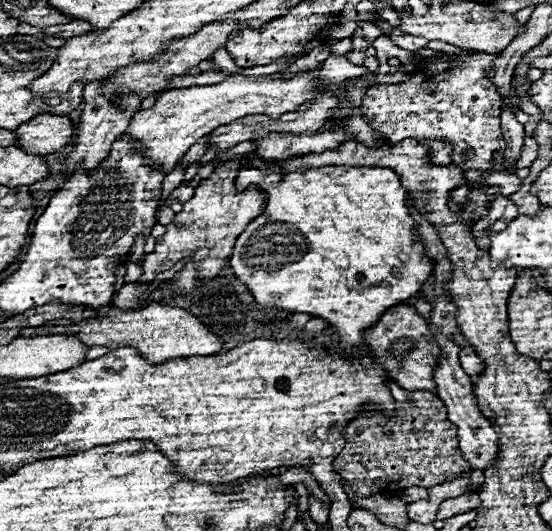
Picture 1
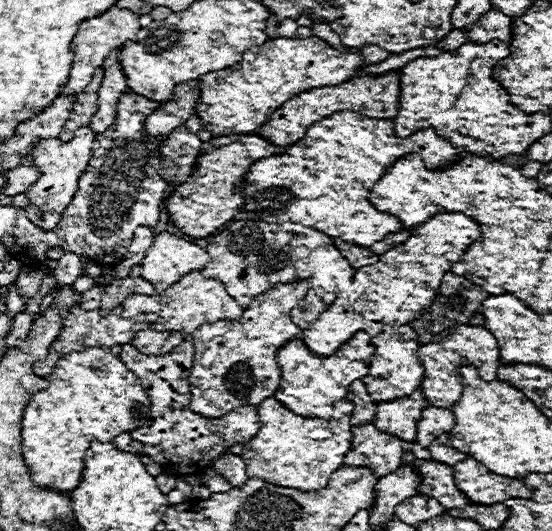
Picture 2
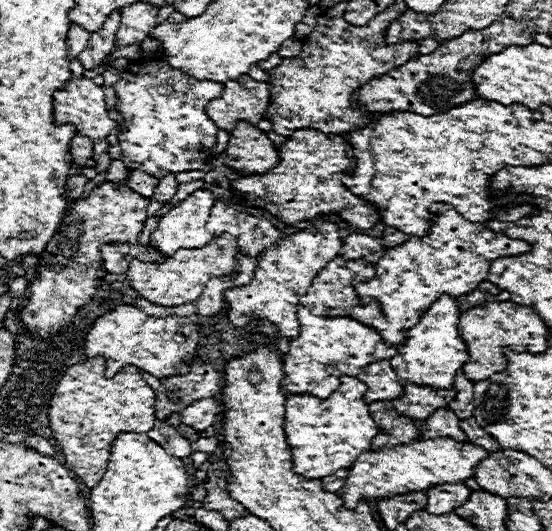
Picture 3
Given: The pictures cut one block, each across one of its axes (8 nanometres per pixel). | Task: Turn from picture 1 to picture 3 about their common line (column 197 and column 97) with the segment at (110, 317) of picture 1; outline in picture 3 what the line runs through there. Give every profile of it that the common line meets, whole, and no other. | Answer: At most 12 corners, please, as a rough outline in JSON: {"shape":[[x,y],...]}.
{"shape":[[134,306],[102,314],[84,356],[106,376],[136,366],[156,378],[186,374],[198,326]]}

